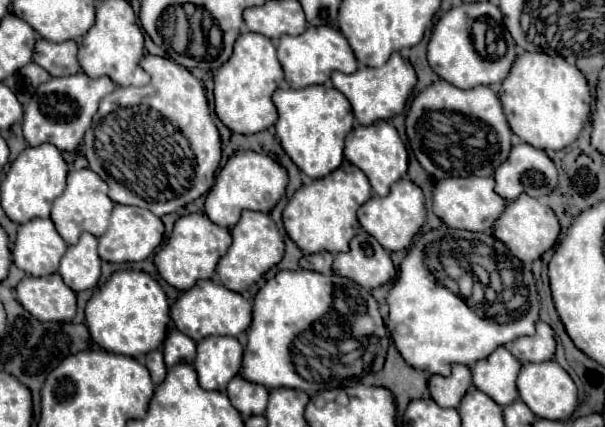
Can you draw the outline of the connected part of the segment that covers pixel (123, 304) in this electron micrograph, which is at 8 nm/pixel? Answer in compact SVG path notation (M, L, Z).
M117 270L111 278L91 296L85 308L87 326L91 338L105 350L139 358L151 350L161 348L167 324L169 324L169 302L159 286L147 272Z

